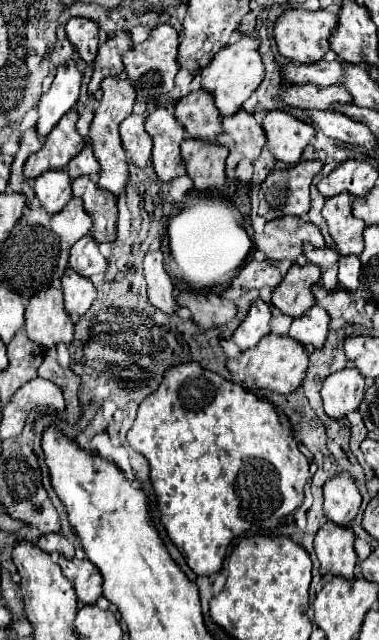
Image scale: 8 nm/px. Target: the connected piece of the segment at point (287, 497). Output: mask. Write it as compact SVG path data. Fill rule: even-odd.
M197 362L167 370L159 388L141 402L137 420L127 432L127 440L133 450L147 458L161 524L195 574L207 576L219 572L227 546L235 536L273 530L281 518L303 504L309 460L299 452L291 424L277 414L271 402L245 392L231 380L203 370Z

